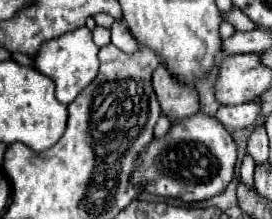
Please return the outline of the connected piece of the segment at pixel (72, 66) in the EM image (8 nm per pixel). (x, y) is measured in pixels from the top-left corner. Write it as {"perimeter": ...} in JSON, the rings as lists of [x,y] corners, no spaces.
{"perimeter":[[[82,26],[70,34],[64,34],[58,40],[46,42],[34,60],[36,60],[36,68],[54,80],[56,98],[62,104],[70,104],[82,92],[82,88],[86,88],[96,78],[98,66],[100,66],[98,46],[92,42],[92,32],[86,26]]]}

